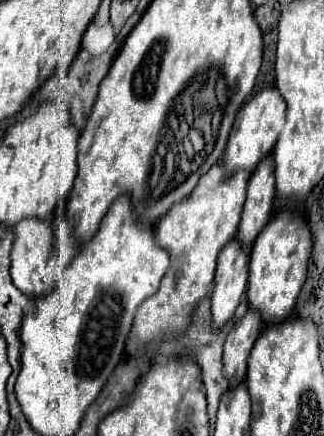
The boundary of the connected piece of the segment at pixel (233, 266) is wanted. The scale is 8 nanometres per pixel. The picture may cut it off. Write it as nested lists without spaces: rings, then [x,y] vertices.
[[[229,241],[217,259],[215,289],[211,295],[213,331],[217,333],[235,313],[247,287],[249,251],[239,241]]]

